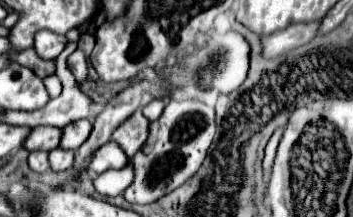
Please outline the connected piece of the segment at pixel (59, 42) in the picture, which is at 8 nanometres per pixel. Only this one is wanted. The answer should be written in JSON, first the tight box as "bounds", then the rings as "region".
{"bounds":[34,29,80,61],"region":[[[72,29],[66,35],[58,35],[58,33],[52,33],[52,31],[38,31],[36,37],[34,37],[34,49],[42,59],[54,61],[64,51],[68,41],[78,41],[78,39],[80,39],[78,29]]]}

